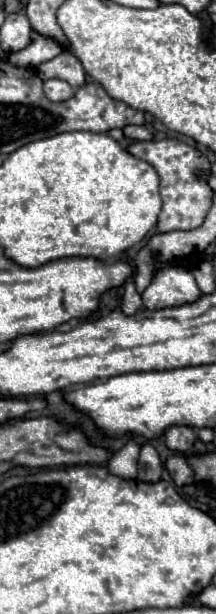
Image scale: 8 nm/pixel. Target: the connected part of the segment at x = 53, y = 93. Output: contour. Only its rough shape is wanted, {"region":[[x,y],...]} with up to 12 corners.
{"region":[[46,80],[44,94],[52,102],[74,96],[64,80]]}

